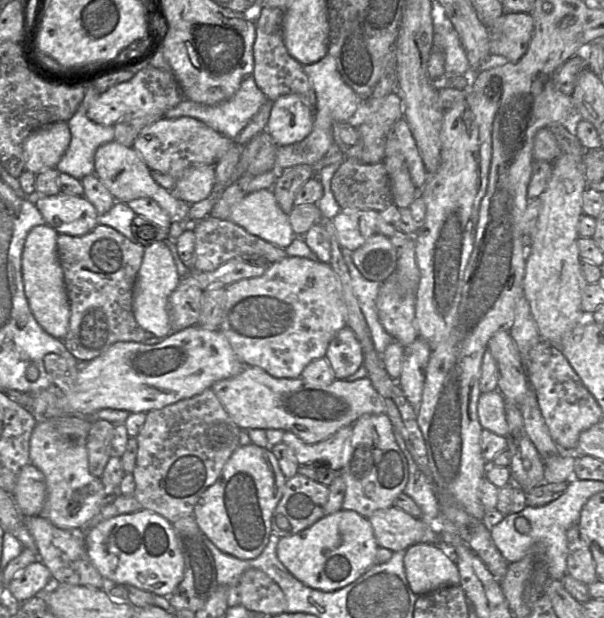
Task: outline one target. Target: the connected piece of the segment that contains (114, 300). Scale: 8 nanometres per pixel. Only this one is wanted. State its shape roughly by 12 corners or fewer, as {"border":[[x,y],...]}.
{"border":[[114,228],[58,234],[63,343],[90,362],[143,342],[132,311],[144,247]]}

